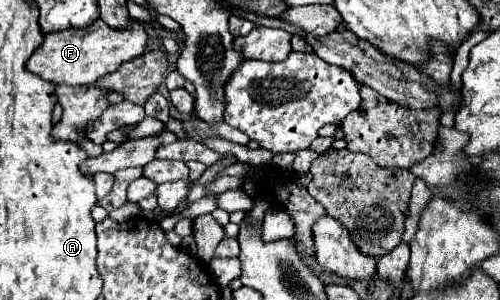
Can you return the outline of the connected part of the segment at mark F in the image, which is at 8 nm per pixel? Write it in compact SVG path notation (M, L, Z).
M130 18L130 26L124 30L110 28L106 22L96 20L90 28L68 28L66 32L46 34L40 48L32 54L26 68L40 78L54 84L94 84L98 78L116 72L124 62L130 62L144 54L148 36L142 22Z

